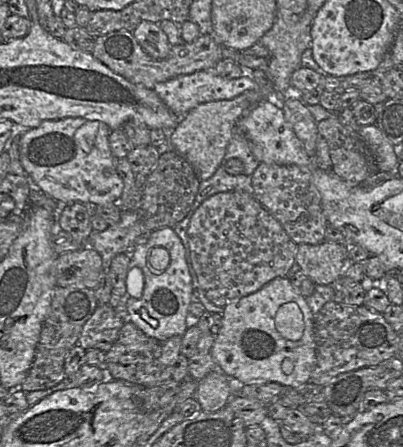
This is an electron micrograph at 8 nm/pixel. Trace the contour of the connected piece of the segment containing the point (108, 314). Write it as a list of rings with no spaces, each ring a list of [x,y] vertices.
[[[98,305],[83,325],[77,345],[86,351],[100,349],[107,352],[118,339],[123,324],[124,321],[117,316],[112,306]]]

